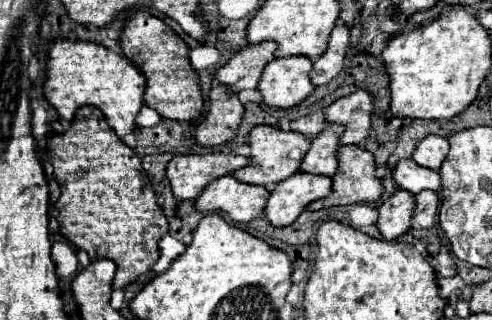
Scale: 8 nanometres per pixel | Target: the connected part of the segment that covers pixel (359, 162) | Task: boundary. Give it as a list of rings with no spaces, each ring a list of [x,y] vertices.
[[[340,146],[338,150],[338,172],[332,178],[332,194],[316,200],[308,210],[322,210],[342,204],[378,202],[384,186],[374,176],[374,156],[360,146]]]

